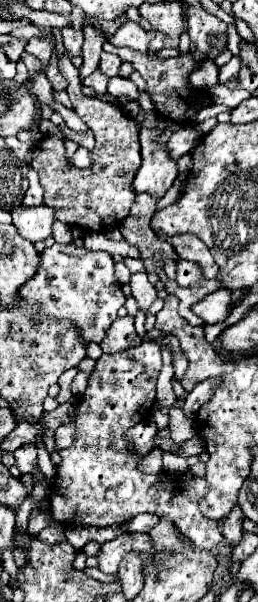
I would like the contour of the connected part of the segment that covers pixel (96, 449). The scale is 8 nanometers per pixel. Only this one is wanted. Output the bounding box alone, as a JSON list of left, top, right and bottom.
[49,340,221,550]

